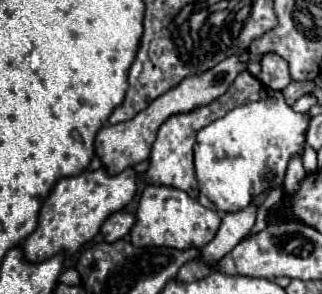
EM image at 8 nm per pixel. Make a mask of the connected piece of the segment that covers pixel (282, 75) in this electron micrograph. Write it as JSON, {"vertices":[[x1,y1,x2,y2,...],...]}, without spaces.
{"vertices":[[264,54,260,60,260,74,256,76,264,86,272,88,272,90,284,90,292,78,288,72,288,62,284,58,280,58,278,54]]}

